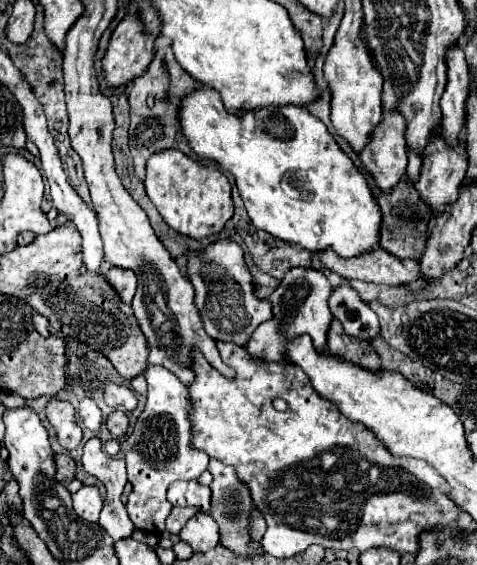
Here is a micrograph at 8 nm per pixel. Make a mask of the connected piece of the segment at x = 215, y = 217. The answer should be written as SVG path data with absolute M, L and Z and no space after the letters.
M164 149L164 153L156 153L156 157L148 159L144 185L150 201L156 205L164 221L174 231L196 241L218 235L224 229L226 221L230 221L234 215L230 183L226 175L216 167L204 167L198 161L192 161L178 149Z

